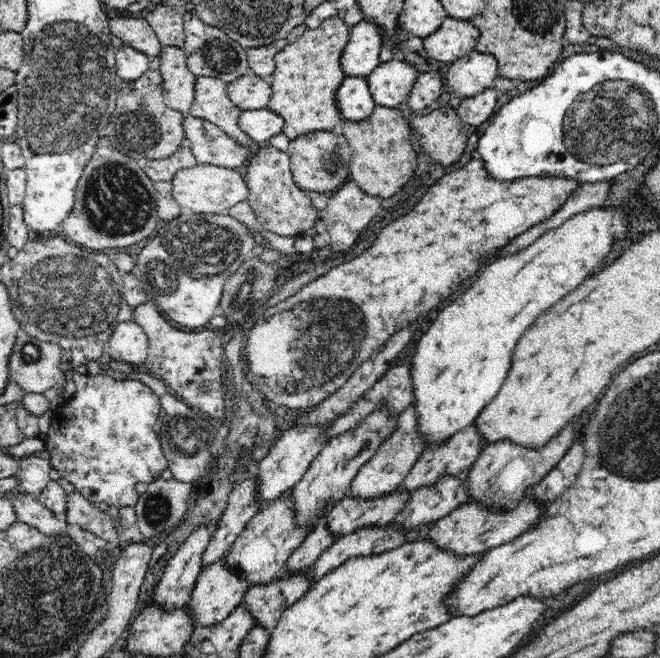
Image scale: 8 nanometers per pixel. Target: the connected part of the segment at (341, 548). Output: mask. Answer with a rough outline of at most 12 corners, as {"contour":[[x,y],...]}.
{"contour":[[360,529],[337,538],[307,570],[311,586],[350,558],[405,543],[404,529]]}

